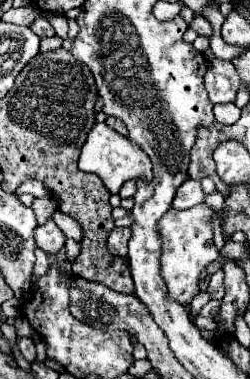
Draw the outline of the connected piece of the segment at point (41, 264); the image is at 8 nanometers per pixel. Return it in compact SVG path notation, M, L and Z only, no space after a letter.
M37 247L35 250L35 256L36 261L31 277L41 277L41 275L44 275L47 272L47 269L49 267L48 255Z

